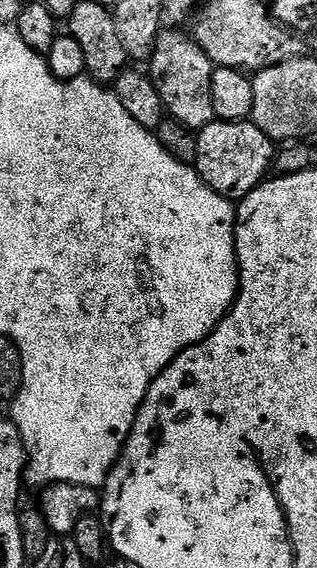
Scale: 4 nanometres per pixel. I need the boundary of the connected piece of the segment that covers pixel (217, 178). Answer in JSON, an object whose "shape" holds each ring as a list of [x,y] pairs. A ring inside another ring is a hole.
{"shape":[[[215,119],[212,123],[204,126],[203,129],[197,130],[196,136],[198,142],[196,143],[196,159],[194,160],[193,168],[208,188],[235,203],[241,201],[257,185],[267,180],[268,174],[271,172],[269,169],[272,169],[275,164],[275,142],[271,141],[268,135],[264,135],[264,131],[260,131],[260,127],[256,127],[253,120],[220,121]]]}

